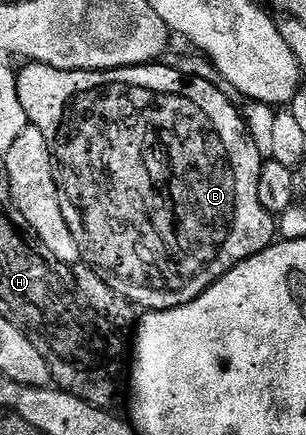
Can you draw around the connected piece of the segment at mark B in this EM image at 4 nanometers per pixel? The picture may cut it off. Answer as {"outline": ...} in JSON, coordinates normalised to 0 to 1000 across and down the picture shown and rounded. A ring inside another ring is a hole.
{"outline":[[[121,143],[88,145],[82,154],[75,166],[56,168],[65,244],[78,244],[88,278],[124,294],[157,326],[163,370],[176,384],[176,423],[190,432],[209,510],[222,510],[222,529],[235,529],[235,547],[248,547],[261,566],[278,614],[340,639],[340,648],[353,648],[379,676],[464,713],[533,717],[552,708],[585,708],[667,676],[775,607],[850,584],[899,559],[899,499],[863,483],[863,474],[850,474],[843,421],[863,370],[837,326],[817,315],[781,241],[752,232],[716,195],[641,175],[605,175],[552,145],[542,149],[542,143],[448,147],[441,156],[363,156],[356,166],[271,168],[196,161]]]}

